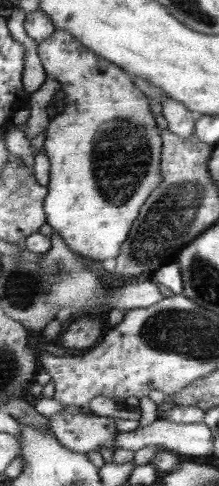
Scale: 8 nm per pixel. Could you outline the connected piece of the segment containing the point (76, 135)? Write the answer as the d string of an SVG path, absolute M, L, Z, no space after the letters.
M55 28L54 32L50 34L49 38L46 38L43 42L36 45L36 52L38 53L39 61L45 72L45 78L49 80L55 80L59 82L59 86L64 93L63 104L65 108L61 115L53 117L47 124L47 129L44 134L44 141L42 147L45 150L45 155L49 161L49 173L48 173L48 193L44 198L44 213L46 223L56 232L61 240L68 245L69 249L77 254L80 258L88 260L107 260L107 258L116 258L120 254L120 247L125 242L125 236L127 236L129 226L132 226L133 218L137 216L137 210L139 206L143 204L143 200L147 198L147 194L156 188L161 180L160 175L160 148L161 148L161 132L157 128L157 124L153 121L153 115L147 105L145 96L139 89L135 88L135 85L131 83L131 75L124 72L123 69L110 64L105 61L103 57L97 57L95 53L91 52L85 45L79 44L71 33L60 28Z

